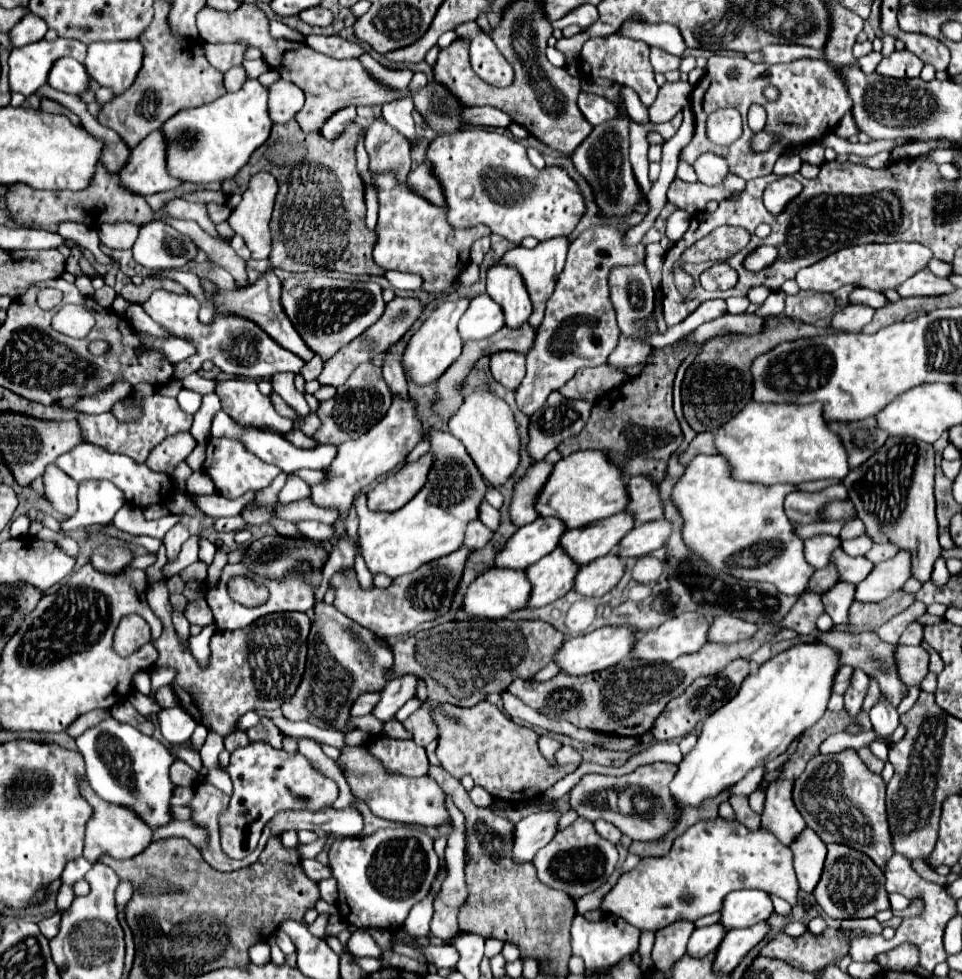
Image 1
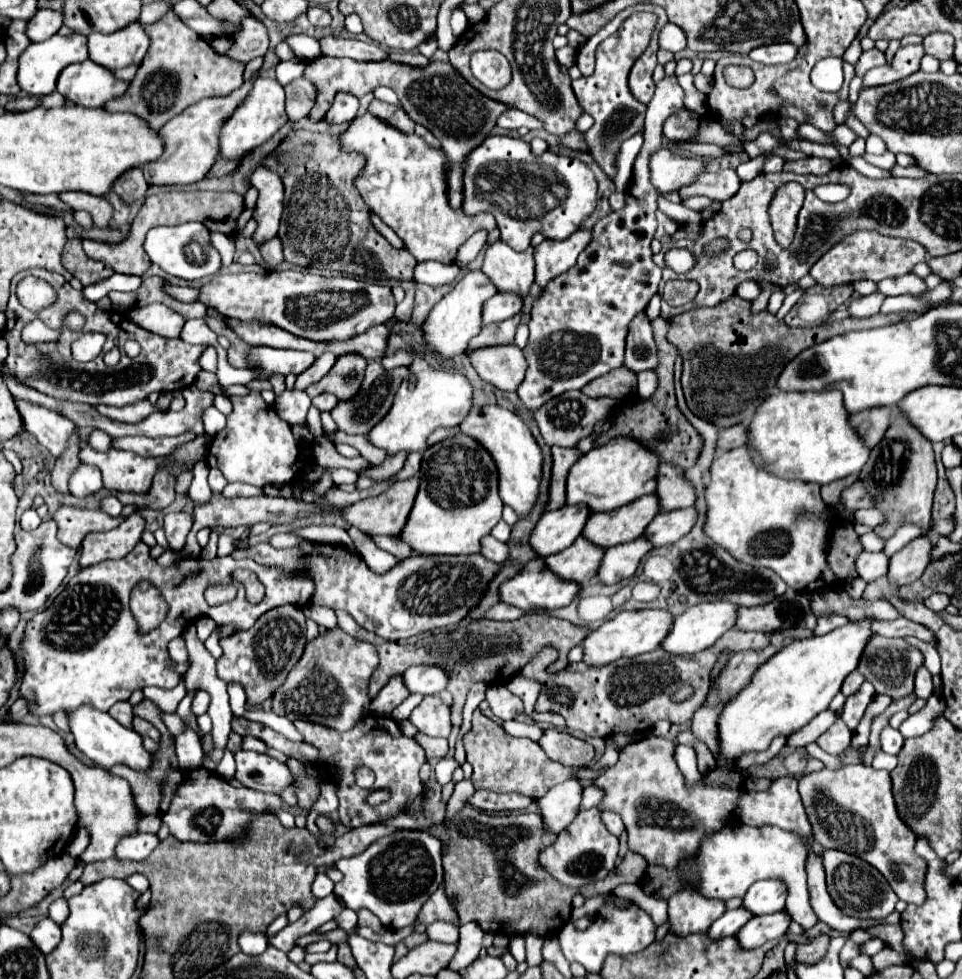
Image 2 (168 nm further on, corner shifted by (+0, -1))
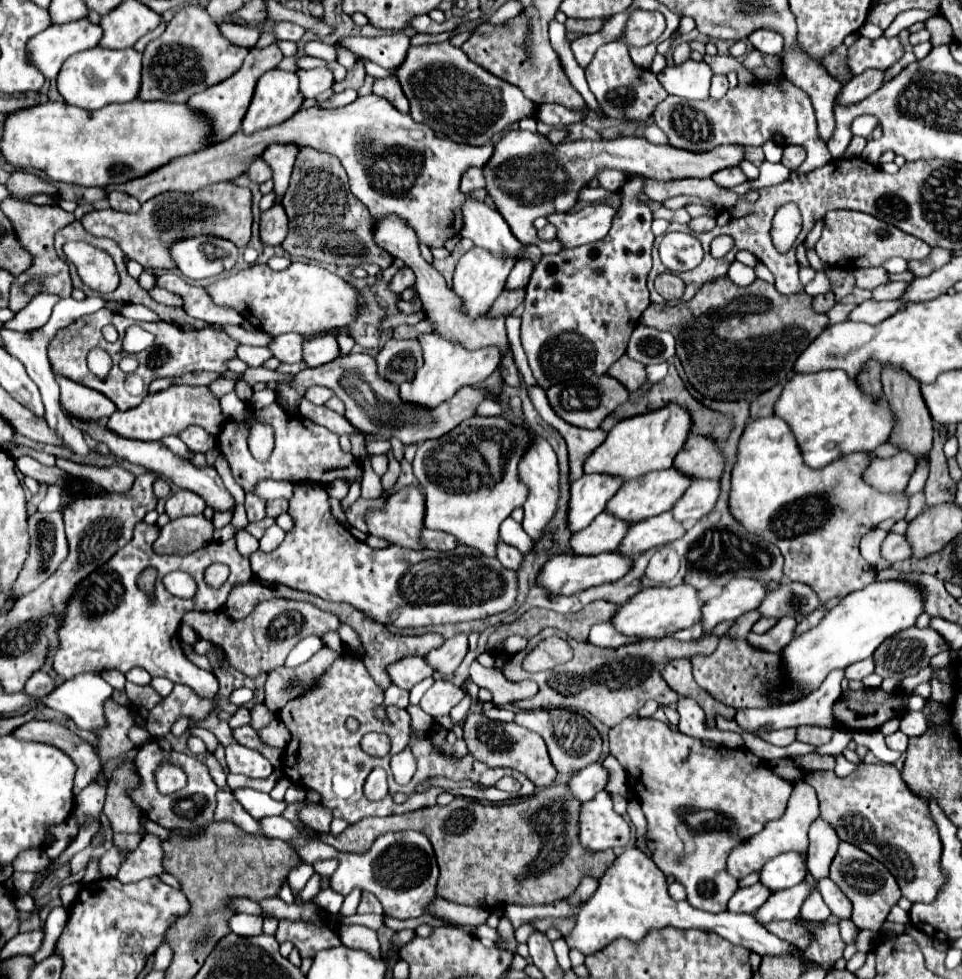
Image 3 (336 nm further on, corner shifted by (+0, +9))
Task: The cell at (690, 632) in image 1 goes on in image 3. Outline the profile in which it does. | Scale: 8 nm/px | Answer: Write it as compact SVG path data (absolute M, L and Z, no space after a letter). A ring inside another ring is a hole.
M733 579L729 585L723 587L719 597L703 603L701 621L699 621L703 625L703 631L711 633L715 625L723 621L733 621L743 613L757 609L767 591L769 585L763 585L763 581Z

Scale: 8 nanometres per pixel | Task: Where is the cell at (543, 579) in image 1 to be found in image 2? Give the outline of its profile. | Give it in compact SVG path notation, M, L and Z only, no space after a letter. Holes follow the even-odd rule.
M579 537L571 547L555 555L549 555L545 563L547 567L551 567L551 571L563 575L563 579L575 579L577 583L585 585L597 575L603 555L605 555L603 547L597 547L589 539Z

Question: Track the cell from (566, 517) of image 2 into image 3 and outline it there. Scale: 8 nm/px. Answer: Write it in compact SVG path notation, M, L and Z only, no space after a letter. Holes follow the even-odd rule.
M583 475L579 481L571 483L567 527L573 533L585 529L599 513L603 513L605 503L621 485L623 481L607 475Z

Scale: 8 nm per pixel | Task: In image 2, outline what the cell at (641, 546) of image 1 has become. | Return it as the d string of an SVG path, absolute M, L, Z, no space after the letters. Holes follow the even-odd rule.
M685 507L685 509L673 509L673 511L661 511L651 525L645 531L645 537L653 545L673 545L683 535L687 535L697 521L697 509Z

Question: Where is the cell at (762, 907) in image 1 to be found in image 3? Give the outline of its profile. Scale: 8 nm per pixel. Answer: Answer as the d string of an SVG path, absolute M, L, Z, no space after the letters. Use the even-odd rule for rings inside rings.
M791 851L767 861L767 865L759 871L759 881L775 893L799 885L805 877L805 871L807 867L803 865L801 855Z

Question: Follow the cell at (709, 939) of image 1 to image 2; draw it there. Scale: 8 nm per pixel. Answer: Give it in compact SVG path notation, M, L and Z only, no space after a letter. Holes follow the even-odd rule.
M739 907L739 909L733 909L733 911L725 911L725 915L721 915L709 927L709 935L711 935L711 939L735 935L749 919L751 919L751 911L747 911L745 907Z

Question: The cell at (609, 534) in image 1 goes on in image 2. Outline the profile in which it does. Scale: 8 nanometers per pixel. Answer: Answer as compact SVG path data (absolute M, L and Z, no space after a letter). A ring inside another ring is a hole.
M647 493L615 511L593 513L583 529L583 537L603 549L633 541L643 535L659 511L659 497L655 493Z

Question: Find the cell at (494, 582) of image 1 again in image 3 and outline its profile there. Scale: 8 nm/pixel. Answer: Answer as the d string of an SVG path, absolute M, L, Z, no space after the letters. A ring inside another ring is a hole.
M617 551L611 553L601 553L601 555L593 555L593 557L579 557L579 555L553 555L549 557L549 561L541 567L541 571L535 577L535 585L543 587L555 595L575 595L579 591L585 591L589 587L601 585L601 583L611 583L621 579L629 567L633 565L631 557L625 557Z

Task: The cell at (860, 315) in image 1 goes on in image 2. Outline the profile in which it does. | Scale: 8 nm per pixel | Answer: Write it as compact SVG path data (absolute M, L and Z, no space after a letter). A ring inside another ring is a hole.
M871 293L867 297L853 299L851 307L849 307L849 313L851 313L851 317L871 317L871 315L877 315L879 309L881 309L883 299L885 299L883 293Z

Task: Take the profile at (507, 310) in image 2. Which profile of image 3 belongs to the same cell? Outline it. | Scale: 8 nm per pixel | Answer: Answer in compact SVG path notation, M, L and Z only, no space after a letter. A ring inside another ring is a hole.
M519 259L515 263L515 267L511 269L509 277L507 277L507 283L505 283L505 291L515 291L515 289L521 289L527 285L529 277L531 277L531 271L533 271L533 265L529 259Z

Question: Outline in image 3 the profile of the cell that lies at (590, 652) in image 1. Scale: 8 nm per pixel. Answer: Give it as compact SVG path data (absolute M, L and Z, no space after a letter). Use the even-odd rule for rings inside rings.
M677 585L677 587L655 587L655 589L641 589L633 595L627 603L623 603L613 619L611 625L625 637L639 637L639 639L663 639L669 633L687 629L695 625L701 617L701 605L697 591L691 585Z

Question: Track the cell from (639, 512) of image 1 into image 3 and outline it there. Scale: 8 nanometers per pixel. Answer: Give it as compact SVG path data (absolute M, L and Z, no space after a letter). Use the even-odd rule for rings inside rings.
M691 435L683 449L677 453L673 467L691 479L713 479L717 481L723 471L723 457L719 447L701 435Z

